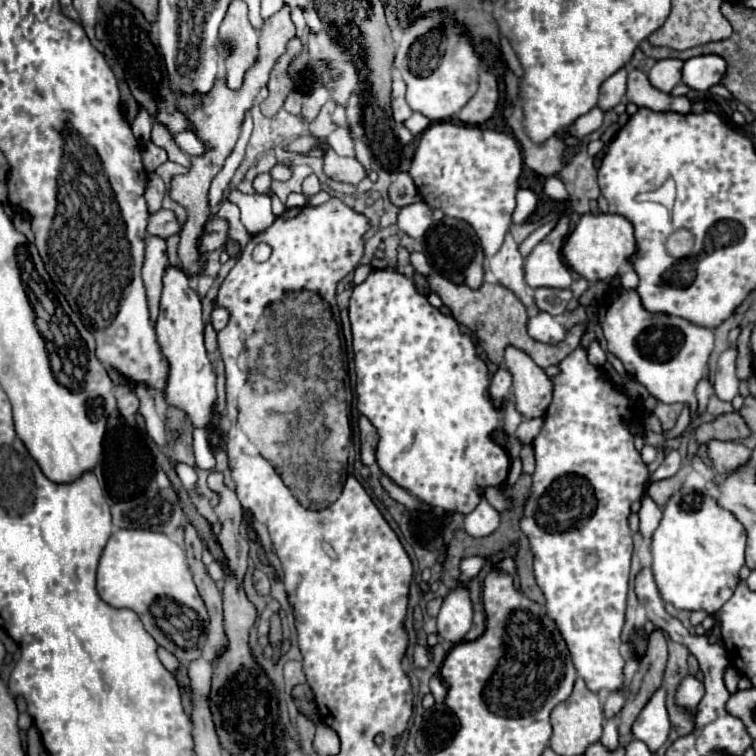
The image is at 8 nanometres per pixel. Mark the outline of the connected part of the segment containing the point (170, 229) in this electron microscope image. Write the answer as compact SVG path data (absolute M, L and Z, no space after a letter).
M158 210L156 214L152 214L152 216L148 218L146 232L148 232L148 236L168 238L168 236L180 232L180 224L178 224L176 216L174 216L170 210Z

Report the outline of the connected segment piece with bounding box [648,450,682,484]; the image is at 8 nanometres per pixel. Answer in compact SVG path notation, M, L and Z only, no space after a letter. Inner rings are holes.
M672 450L672 452L668 452L668 454L666 454L666 460L662 462L662 466L660 466L660 468L658 468L654 474L650 474L650 478L648 478L648 484L652 484L652 482L658 482L658 480L662 480L662 478L670 478L670 476L674 476L674 474L678 472L680 464L682 464L682 460L680 460L680 454L678 454L678 450Z

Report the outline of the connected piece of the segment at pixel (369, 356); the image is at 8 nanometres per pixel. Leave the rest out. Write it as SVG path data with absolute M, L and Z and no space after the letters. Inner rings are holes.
M372 270L362 284L354 286L350 298L350 324L358 374L358 410L378 430L380 442L376 448L376 462L380 470L432 508L470 514L480 502L478 488L500 488L510 468L510 458L504 448L490 440L490 432L502 420L504 412L494 410L490 402L488 370L476 356L470 336L460 332L452 316L444 316L434 308L427 296L418 292L413 280L396 270Z

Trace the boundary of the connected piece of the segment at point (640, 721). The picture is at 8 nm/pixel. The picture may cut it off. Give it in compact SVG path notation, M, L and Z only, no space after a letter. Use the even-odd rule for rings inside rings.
M660 688L654 698L644 706L640 716L634 722L632 734L636 740L642 740L650 752L656 752L668 738L670 720L666 712L666 690Z

